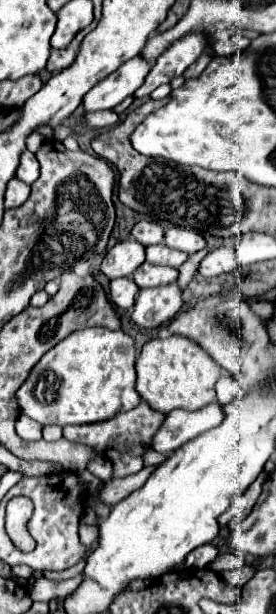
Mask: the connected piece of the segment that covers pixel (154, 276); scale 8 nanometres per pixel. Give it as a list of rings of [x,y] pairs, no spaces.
[[[144,262],[132,276],[132,280],[140,288],[152,288],[152,286],[162,286],[162,284],[172,284],[178,278],[178,270],[170,266],[154,266]]]

